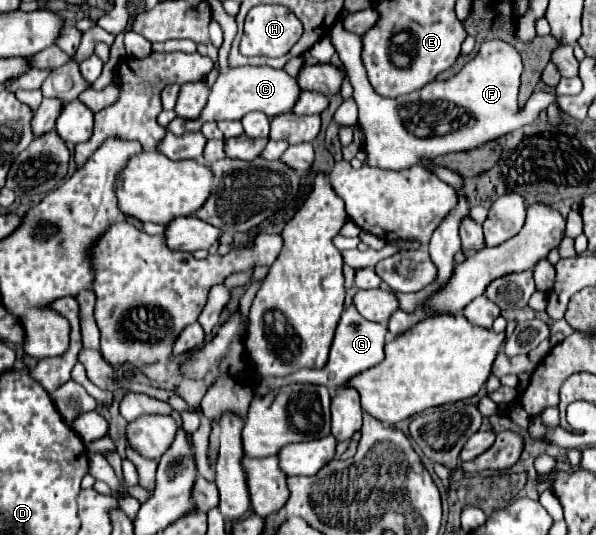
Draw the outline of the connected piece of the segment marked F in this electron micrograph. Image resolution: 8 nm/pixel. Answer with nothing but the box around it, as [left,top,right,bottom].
[329,21,555,171]

